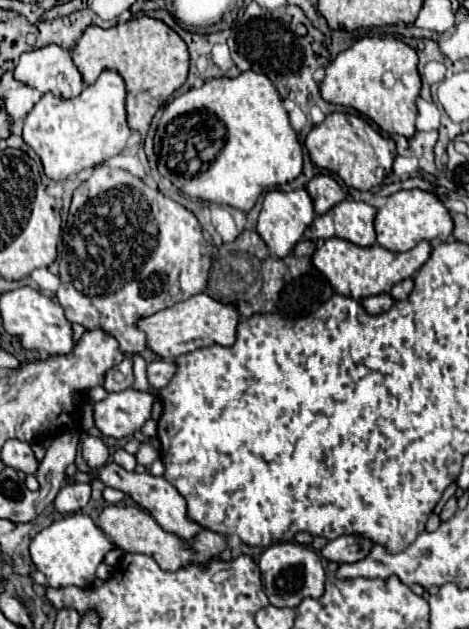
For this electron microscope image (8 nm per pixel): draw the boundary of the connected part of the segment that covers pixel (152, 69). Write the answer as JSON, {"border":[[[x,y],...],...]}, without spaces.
{"border":[[[139,16],[109,30],[89,26],[75,46],[73,62],[79,68],[85,84],[95,82],[103,70],[115,70],[123,76],[129,98],[127,122],[131,130],[145,136],[155,112],[185,82],[189,70],[189,50],[183,38],[163,20]]]}

